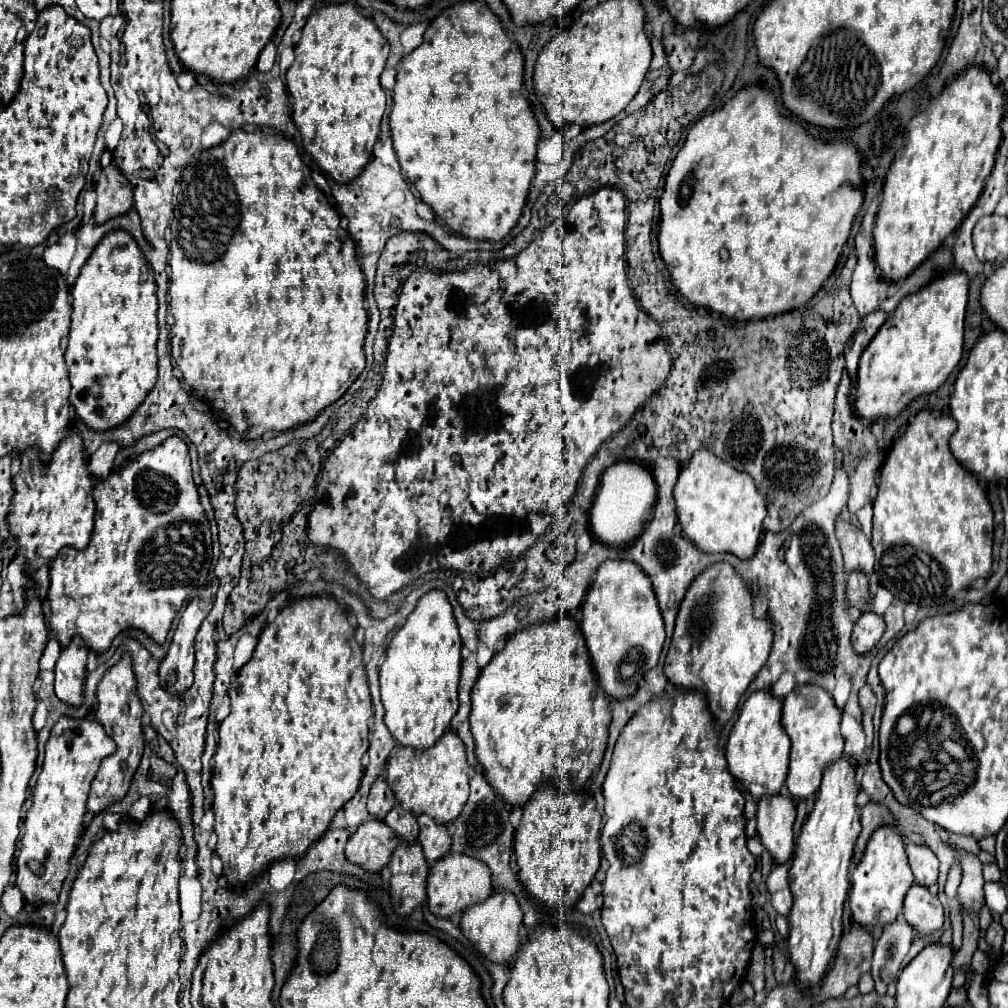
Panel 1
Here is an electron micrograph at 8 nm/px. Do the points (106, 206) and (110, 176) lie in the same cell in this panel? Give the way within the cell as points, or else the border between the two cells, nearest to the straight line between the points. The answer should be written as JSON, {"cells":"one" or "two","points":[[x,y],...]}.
{"cells":"one","points":[[112,185]]}

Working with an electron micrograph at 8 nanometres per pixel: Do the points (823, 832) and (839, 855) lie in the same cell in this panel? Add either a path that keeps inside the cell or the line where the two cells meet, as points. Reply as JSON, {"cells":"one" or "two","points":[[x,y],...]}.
{"cells":"one","points":[[822,848]]}

